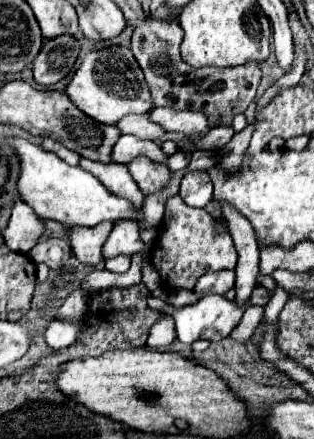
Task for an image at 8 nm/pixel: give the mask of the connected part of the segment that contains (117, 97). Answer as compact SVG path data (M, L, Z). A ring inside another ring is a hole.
M110 45L90 51L68 83L66 95L80 111L106 125L116 125L120 117L128 113L148 113L154 107L140 65L136 63L132 51L122 45Z

